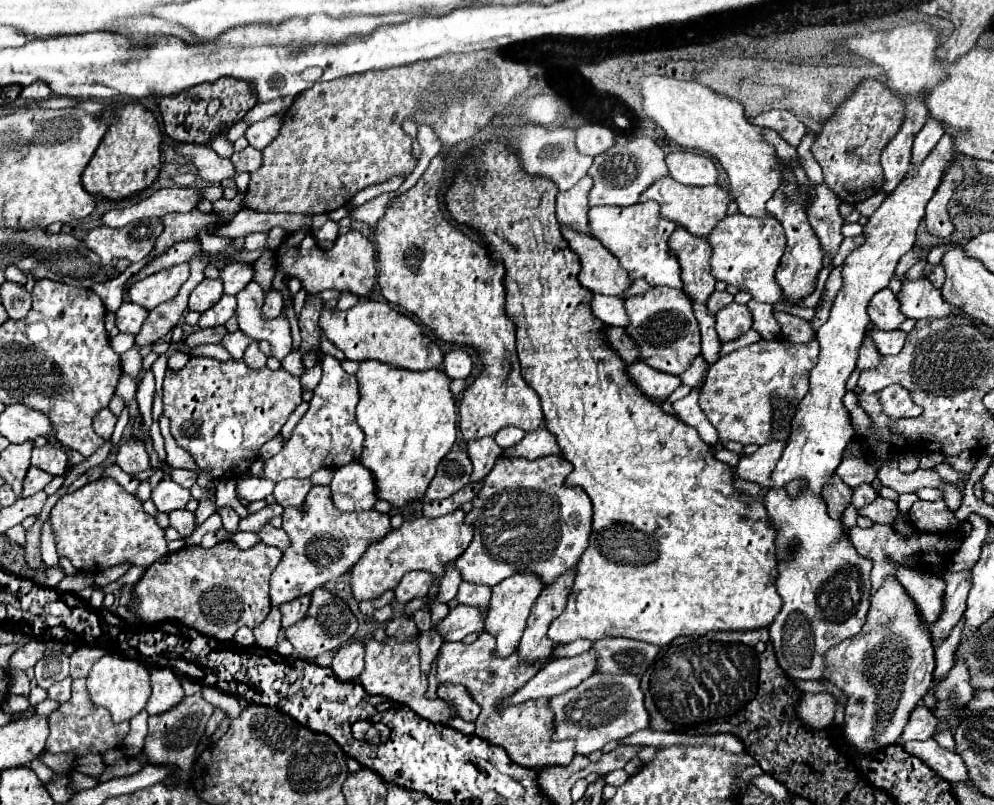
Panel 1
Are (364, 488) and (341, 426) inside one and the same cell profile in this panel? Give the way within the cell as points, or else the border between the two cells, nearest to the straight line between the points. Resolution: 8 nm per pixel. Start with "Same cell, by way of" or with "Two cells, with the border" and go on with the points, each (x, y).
Two cells, with the border (334, 469), (339, 468), (340, 466), (348, 465), (350, 462), (359, 461)

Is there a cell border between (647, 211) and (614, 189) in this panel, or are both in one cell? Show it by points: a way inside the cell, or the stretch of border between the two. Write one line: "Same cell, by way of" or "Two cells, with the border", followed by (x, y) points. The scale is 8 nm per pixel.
Two cells, with the border (591, 207), (601, 205), (628, 207), (637, 204), (639, 201)

